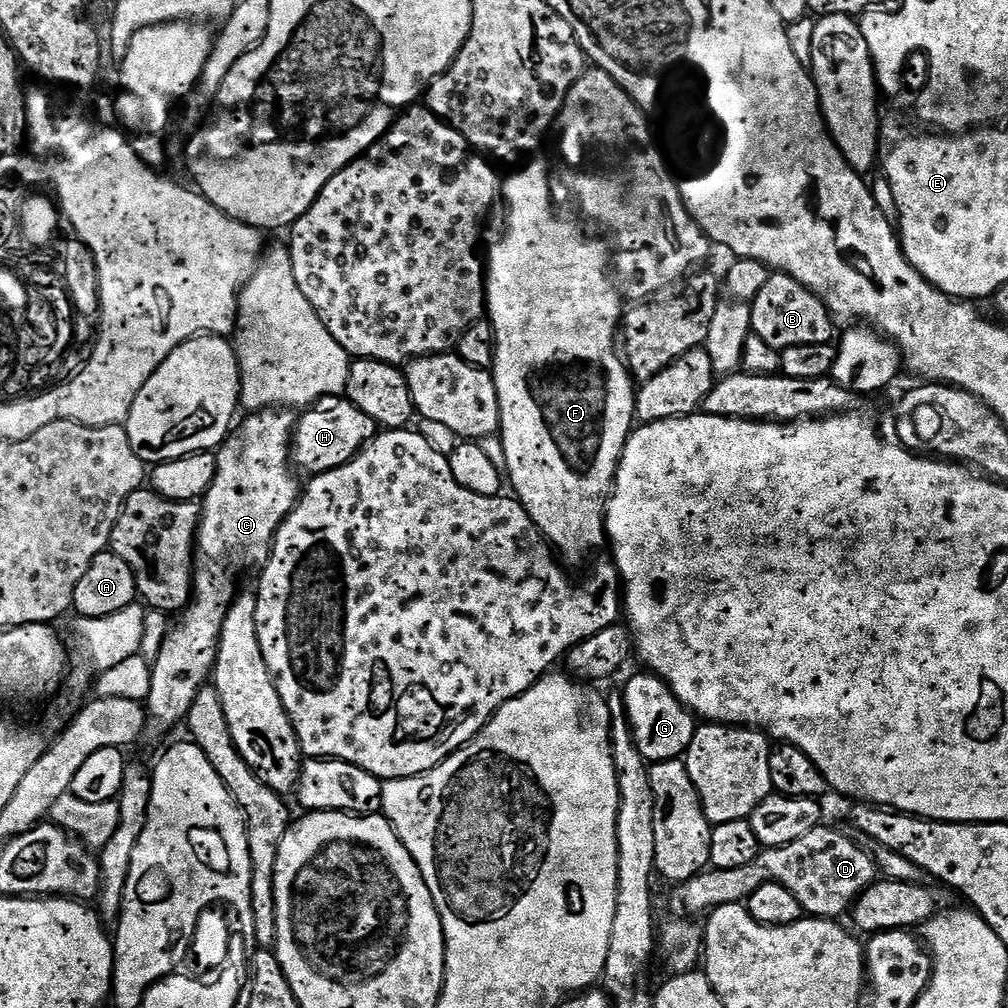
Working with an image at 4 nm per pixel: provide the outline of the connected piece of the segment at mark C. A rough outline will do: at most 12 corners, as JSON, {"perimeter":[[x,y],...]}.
{"perimeter":[[297,413],[245,415],[216,452],[184,625],[147,711],[187,721],[236,583],[263,569],[302,480]]}

